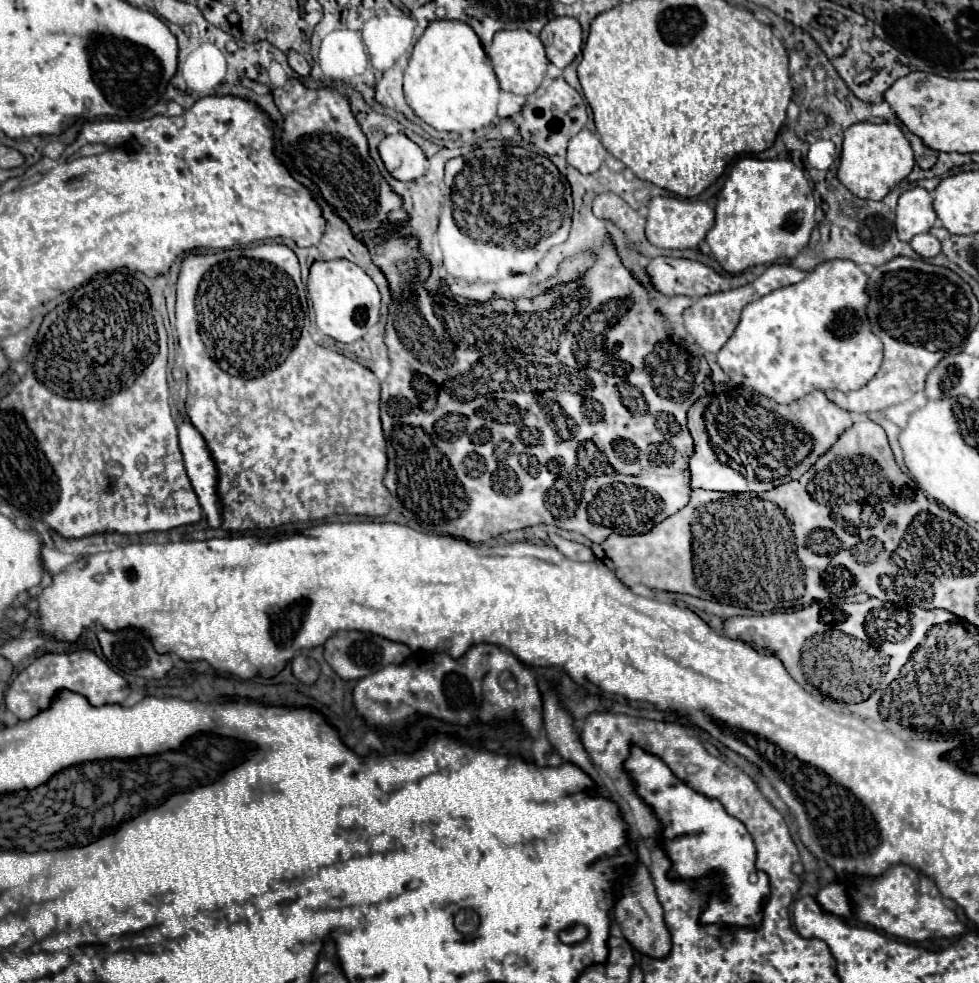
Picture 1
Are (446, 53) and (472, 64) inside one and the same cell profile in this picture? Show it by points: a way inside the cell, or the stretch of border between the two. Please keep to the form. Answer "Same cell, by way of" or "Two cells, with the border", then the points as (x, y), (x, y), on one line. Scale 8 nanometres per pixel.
Same cell, by way of (459, 63)

